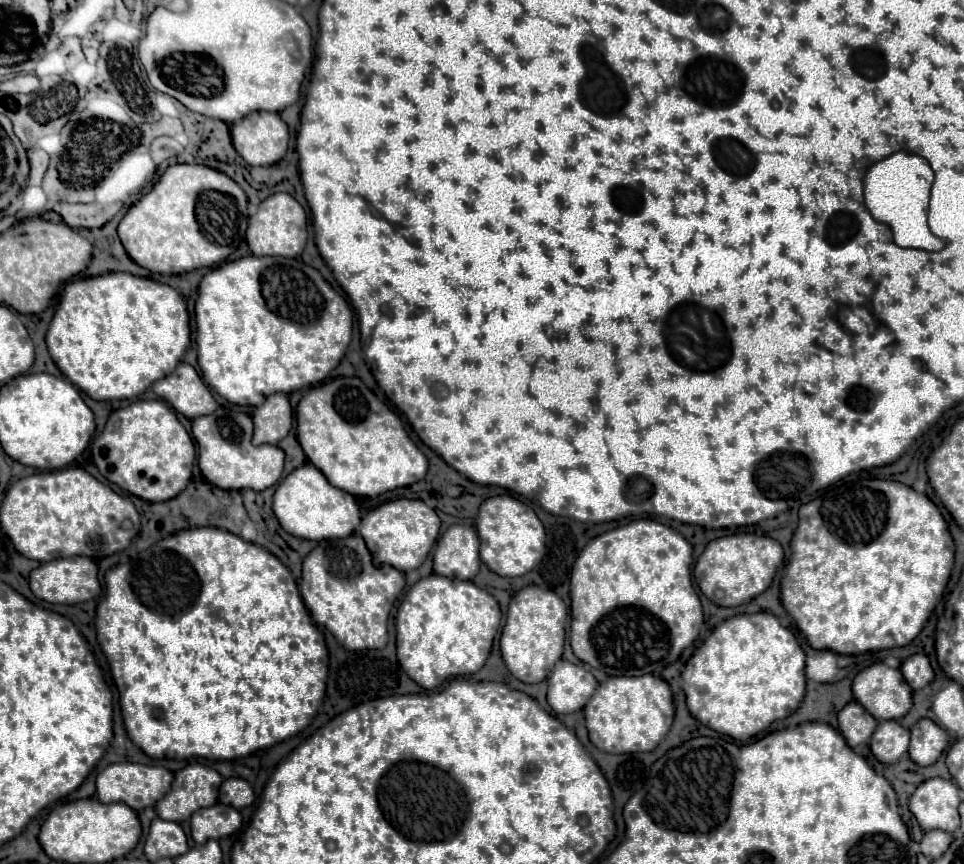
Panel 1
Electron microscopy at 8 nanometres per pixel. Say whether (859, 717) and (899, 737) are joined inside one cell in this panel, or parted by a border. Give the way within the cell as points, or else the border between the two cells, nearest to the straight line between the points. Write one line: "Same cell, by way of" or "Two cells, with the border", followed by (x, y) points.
Two cells, with the border (867, 745), (870, 739), (872, 738), (873, 732), (876, 730), (876, 727), (878, 726), (878, 721)

